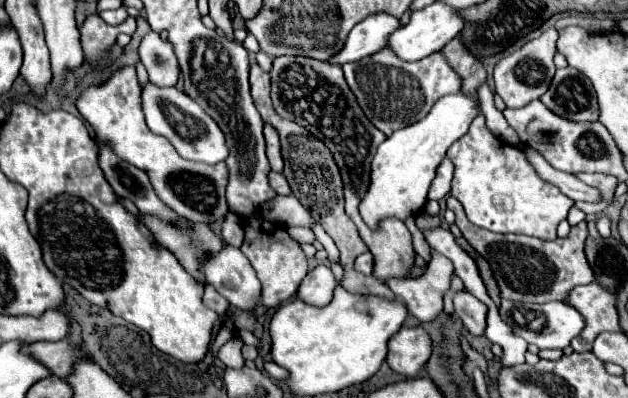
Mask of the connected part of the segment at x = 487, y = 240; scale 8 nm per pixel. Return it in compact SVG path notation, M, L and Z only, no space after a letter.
M447 197L447 207L455 213L455 225L461 229L463 237L469 241L469 245L489 261L493 275L499 283L501 297L519 301L519 303L547 303L547 301L563 301L569 293L578 285L585 285L594 281L594 273L587 265L583 243L587 237L587 221L581 221L579 225L571 227L567 237L557 237L555 241L541 241L527 235L499 235L485 229L479 229L477 225L471 225L467 221L465 211L461 203L455 197Z

